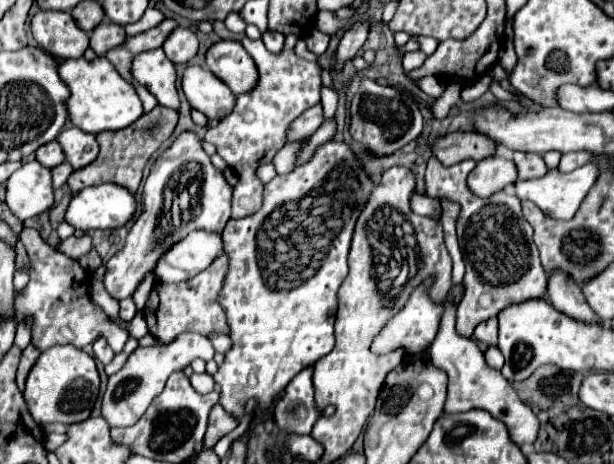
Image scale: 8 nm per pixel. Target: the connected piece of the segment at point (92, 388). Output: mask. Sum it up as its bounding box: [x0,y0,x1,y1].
[24,345,100,425]

